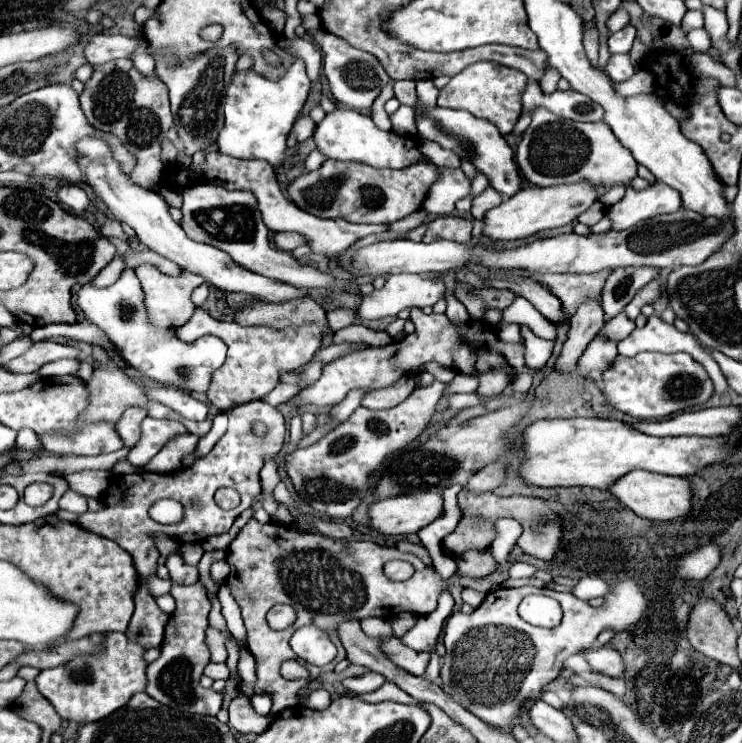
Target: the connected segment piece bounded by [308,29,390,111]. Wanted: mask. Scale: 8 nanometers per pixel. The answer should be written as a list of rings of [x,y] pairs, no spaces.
[[[308,29],[308,33],[316,41],[316,45],[320,45],[320,49],[324,51],[324,75],[328,77],[330,91],[332,91],[334,99],[338,103],[344,103],[344,105],[358,109],[358,111],[370,109],[374,99],[380,95],[382,87],[390,81],[390,77],[386,75],[380,61],[374,55],[354,49],[344,39],[332,35],[332,33],[326,33],[322,29]]]

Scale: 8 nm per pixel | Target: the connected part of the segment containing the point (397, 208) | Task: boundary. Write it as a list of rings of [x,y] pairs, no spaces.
[[[328,159],[320,169],[308,171],[288,183],[288,195],[300,209],[324,217],[324,219],[346,219],[350,223],[396,223],[420,209],[424,195],[436,181],[438,169],[430,163],[416,163],[400,171],[374,169],[356,161]]]

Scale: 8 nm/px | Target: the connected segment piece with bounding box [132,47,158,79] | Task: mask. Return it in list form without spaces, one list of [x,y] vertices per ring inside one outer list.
[[[140,47],[140,49],[136,51],[136,55],[132,55],[132,61],[134,61],[134,67],[136,67],[146,79],[158,79],[156,71],[154,71],[154,59],[144,53],[144,47]]]

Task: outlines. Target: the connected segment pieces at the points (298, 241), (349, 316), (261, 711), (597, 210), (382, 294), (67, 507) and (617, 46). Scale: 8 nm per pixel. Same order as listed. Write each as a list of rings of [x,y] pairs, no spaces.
[[[274,233],[274,243],[282,251],[292,251],[298,245],[306,245],[304,243],[304,237],[300,237],[296,233]]]
[[[336,309],[336,311],[328,311],[328,327],[332,327],[332,331],[338,331],[342,327],[348,327],[354,319],[356,311],[352,309]]]
[[[252,695],[252,707],[258,715],[268,715],[270,705],[272,705],[272,699],[268,695]]]
[[[600,201],[594,202],[577,220],[588,227],[596,224],[604,215],[604,205]]]
[[[388,275],[386,285],[364,297],[358,307],[362,319],[380,319],[396,315],[402,307],[426,307],[446,297],[448,287],[444,281],[422,279],[420,275]]]
[[[66,491],[66,495],[60,499],[60,509],[80,515],[80,513],[84,513],[88,509],[86,497],[82,497],[82,495],[74,493],[74,491]]]
[[[626,25],[624,29],[616,31],[616,33],[610,35],[610,39],[608,39],[610,53],[628,53],[628,51],[632,49],[634,37],[636,37],[636,29],[634,29],[632,25]]]

